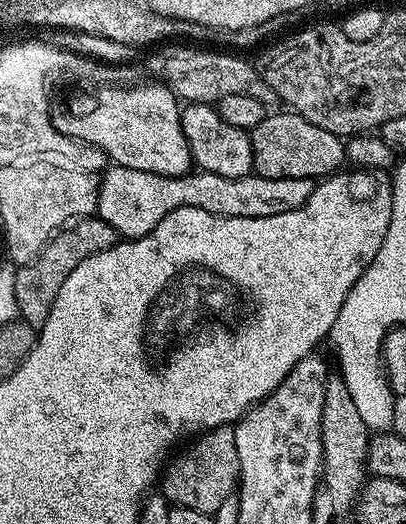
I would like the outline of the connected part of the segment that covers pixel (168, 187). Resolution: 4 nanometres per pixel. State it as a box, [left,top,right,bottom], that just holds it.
[96,165,315,240]

